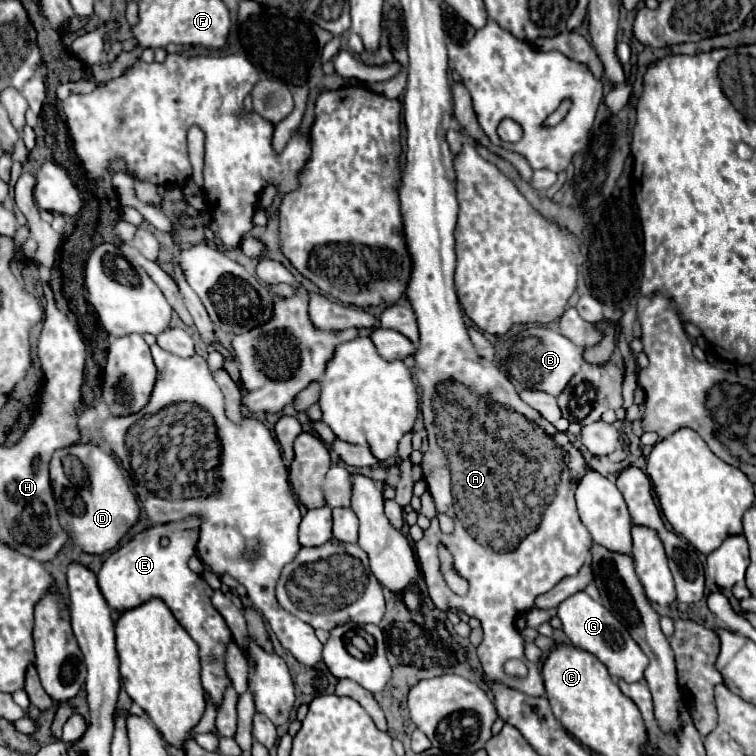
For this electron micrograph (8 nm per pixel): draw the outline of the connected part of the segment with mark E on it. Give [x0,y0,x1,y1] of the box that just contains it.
[97,516,231,704]

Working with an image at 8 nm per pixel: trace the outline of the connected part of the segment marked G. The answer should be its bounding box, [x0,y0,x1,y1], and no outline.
[557,592,649,682]

